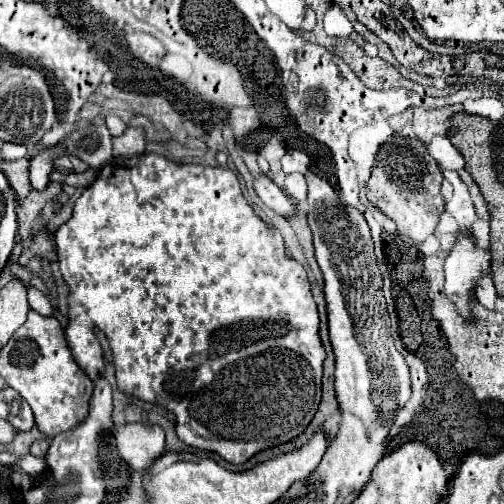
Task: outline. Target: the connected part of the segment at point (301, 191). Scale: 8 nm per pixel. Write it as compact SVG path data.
M288 174L284 180L284 190L298 202L306 200L306 180L302 174Z

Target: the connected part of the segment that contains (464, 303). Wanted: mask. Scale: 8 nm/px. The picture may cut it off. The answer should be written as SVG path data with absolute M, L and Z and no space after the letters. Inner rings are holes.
M460 232L456 246L446 258L446 294L464 318L470 318L470 292L478 286L484 268L490 268L490 254L476 250L474 238Z

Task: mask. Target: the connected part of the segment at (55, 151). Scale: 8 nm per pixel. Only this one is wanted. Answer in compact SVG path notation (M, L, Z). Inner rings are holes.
M50 148L30 160L30 184L34 190L44 190L48 184L48 174L52 172L54 158L60 154L60 148Z

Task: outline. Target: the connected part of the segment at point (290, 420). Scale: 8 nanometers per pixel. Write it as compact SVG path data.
M144 152L134 158L134 164L120 160L118 164L106 164L98 170L96 180L80 194L74 204L72 218L56 230L56 250L62 278L70 290L68 294L68 328L66 340L76 364L96 380L104 374L104 358L100 342L94 330L102 330L110 342L116 366L116 382L120 392L134 396L144 402L158 404L168 412L176 414L178 438L194 448L210 450L220 454L226 462L244 464L250 456L266 450L274 444L288 442L296 438L310 424L312 416L320 404L320 382L322 382L322 362L326 358L320 336L318 336L318 310L310 292L310 282L306 270L296 262L286 258L282 234L262 222L242 196L240 182L236 174L228 168L212 168L200 164L178 164L156 152Z

